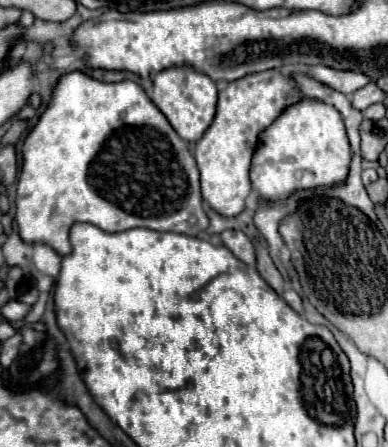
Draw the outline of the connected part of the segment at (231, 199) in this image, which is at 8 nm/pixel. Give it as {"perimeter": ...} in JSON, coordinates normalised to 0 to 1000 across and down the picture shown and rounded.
{"perimeter":[[[722,154],[644,163],[644,172],[598,181],[577,204],[564,206],[552,275],[500,333],[515,378],[521,441],[552,472],[577,485],[603,485],[629,468],[629,450],[644,432],[644,356],[670,320],[670,298],[696,284],[732,253],[732,244],[773,221],[778,208],[763,181],[747,168],[732,168]]]}

